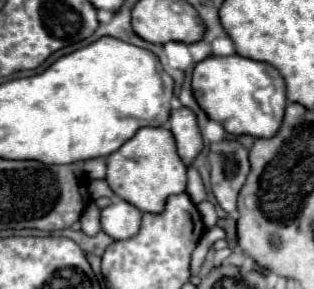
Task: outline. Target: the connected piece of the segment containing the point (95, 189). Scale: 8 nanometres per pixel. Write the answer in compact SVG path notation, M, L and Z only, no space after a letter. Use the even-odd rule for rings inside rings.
M89 181L89 195L91 195L91 199L113 197L113 191L107 185L107 181Z

